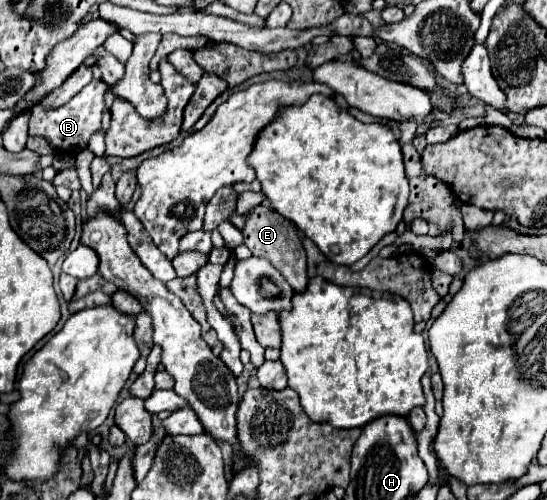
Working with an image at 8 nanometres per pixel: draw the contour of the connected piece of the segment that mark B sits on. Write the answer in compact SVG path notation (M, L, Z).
M94 78L88 86L84 86L70 102L66 102L64 106L58 108L44 108L34 106L32 114L30 114L30 128L28 128L28 136L40 136L46 138L46 142L58 150L60 154L76 154L78 150L74 148L88 148L88 140L92 134L96 134L100 130L100 120L102 114L106 110L104 106L104 94L108 92L108 84L102 78Z

